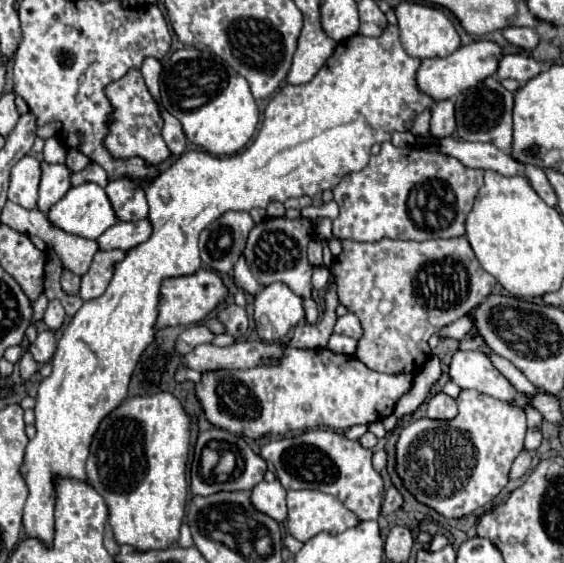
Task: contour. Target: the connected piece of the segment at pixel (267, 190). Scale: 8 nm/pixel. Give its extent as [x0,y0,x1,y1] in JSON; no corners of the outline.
[21,25,433,545]

